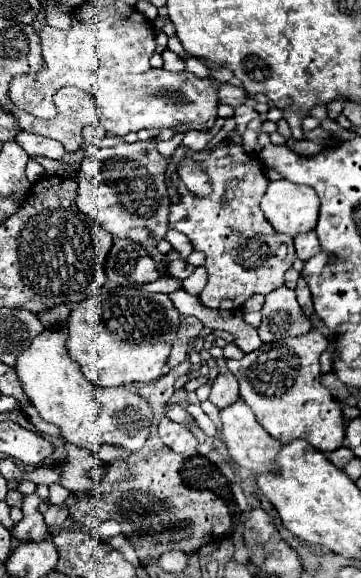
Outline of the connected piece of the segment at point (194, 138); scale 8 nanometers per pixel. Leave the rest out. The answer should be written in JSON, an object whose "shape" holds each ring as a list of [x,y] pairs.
{"shape":[[[216,118],[216,122],[214,122],[214,128],[209,131],[187,131],[184,134],[182,144],[194,152],[203,150],[214,138],[214,136],[221,130],[222,126],[224,126],[224,122],[226,122],[224,118]]]}

